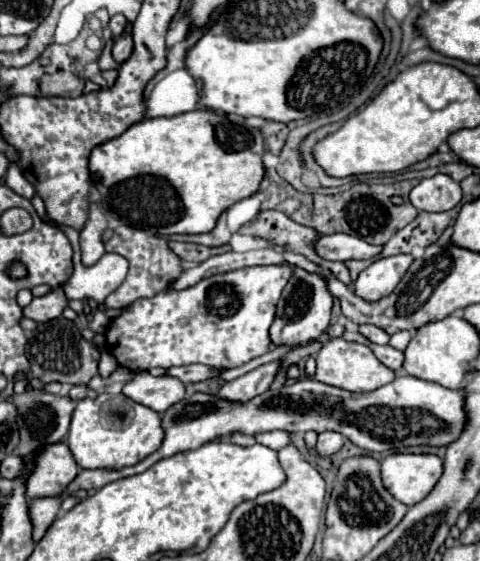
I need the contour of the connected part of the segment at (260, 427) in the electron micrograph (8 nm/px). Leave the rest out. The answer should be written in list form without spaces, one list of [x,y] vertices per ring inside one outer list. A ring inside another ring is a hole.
[[[396,377],[392,383],[382,385],[380,389],[374,389],[370,393],[350,393],[326,383],[320,383],[316,379],[300,379],[292,385],[284,385],[280,389],[268,389],[262,395],[254,397],[246,405],[236,405],[230,401],[220,401],[216,395],[206,393],[194,393],[180,403],[172,405],[162,415],[162,427],[164,427],[164,441],[160,449],[152,455],[148,455],[144,461],[140,461],[134,467],[120,469],[120,471],[106,471],[106,469],[94,469],[94,471],[80,471],[76,479],[64,489],[64,493],[54,497],[36,497],[28,503],[28,513],[32,521],[32,541],[38,543],[46,529],[56,519],[56,513],[60,509],[60,503],[64,497],[74,495],[76,491],[84,489],[100,489],[120,477],[142,473],[144,469],[152,467],[156,461],[176,455],[180,451],[198,449],[200,445],[216,439],[216,437],[228,437],[234,431],[256,435],[262,431],[274,431],[282,429],[288,433],[306,433],[306,431],[338,431],[344,437],[348,437],[354,445],[362,447],[368,453],[382,453],[398,447],[412,447],[412,445],[448,445],[458,435],[460,429],[464,429],[464,391],[456,389],[444,389],[436,383],[422,381],[416,377]]]

